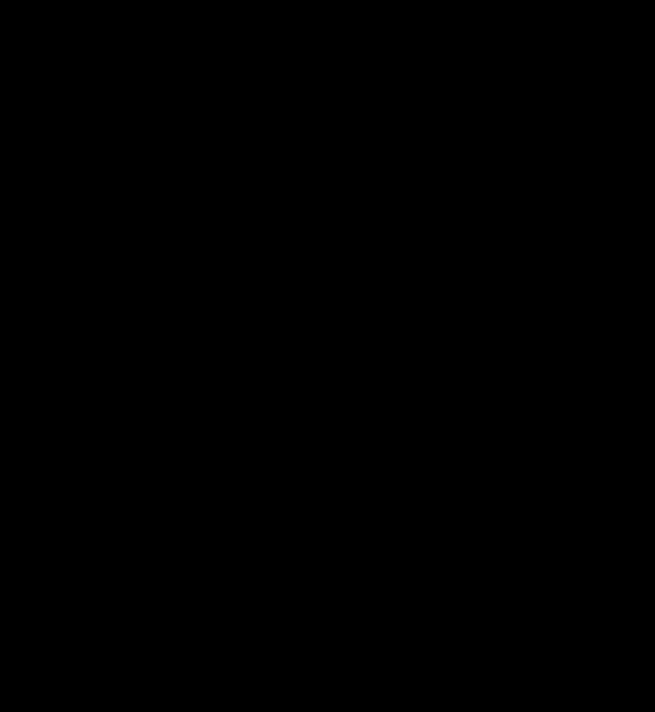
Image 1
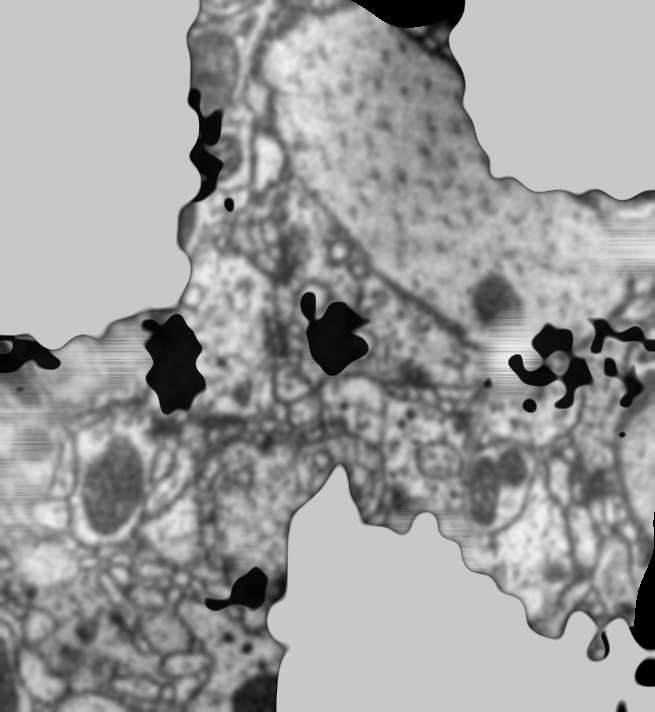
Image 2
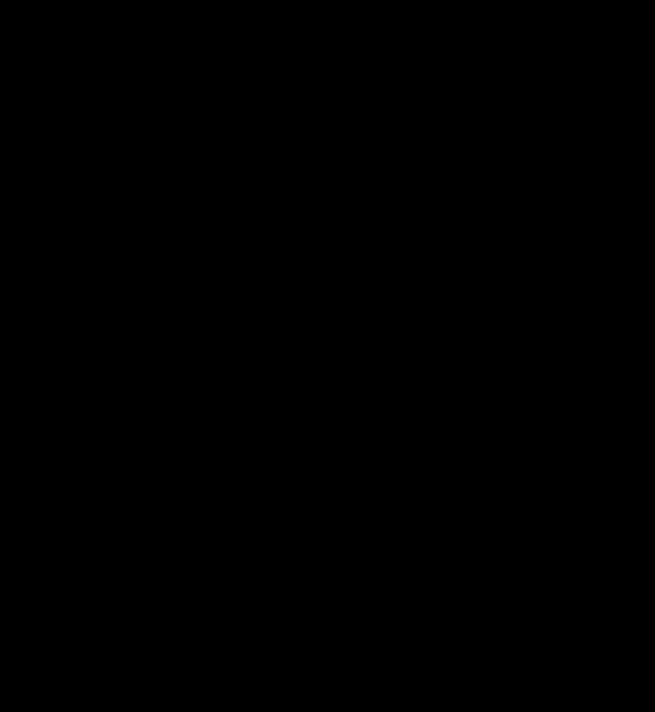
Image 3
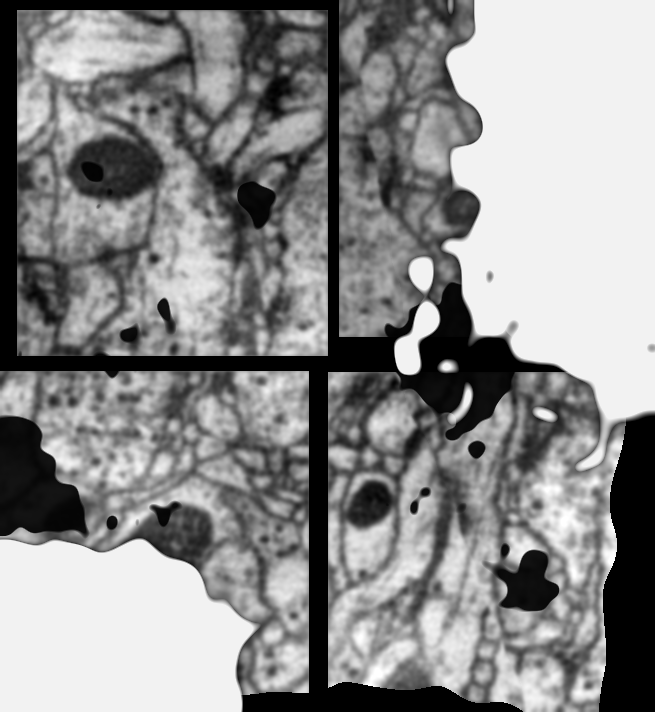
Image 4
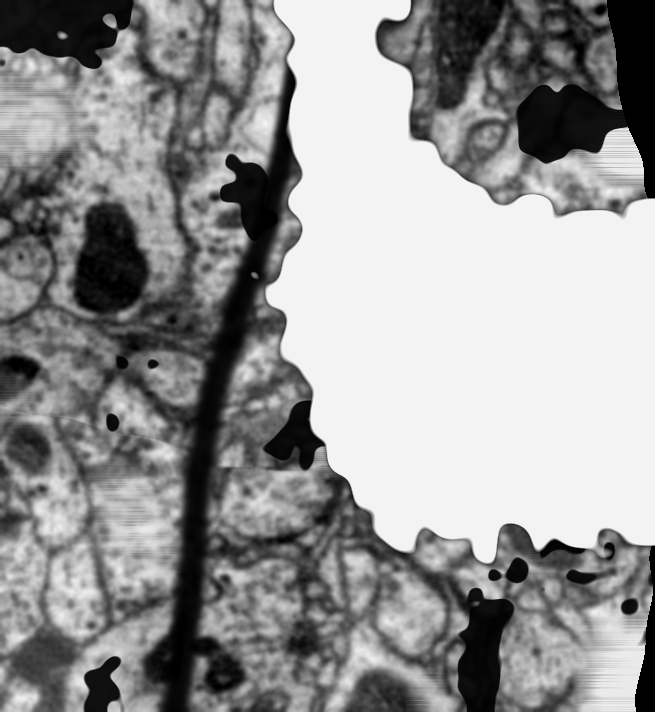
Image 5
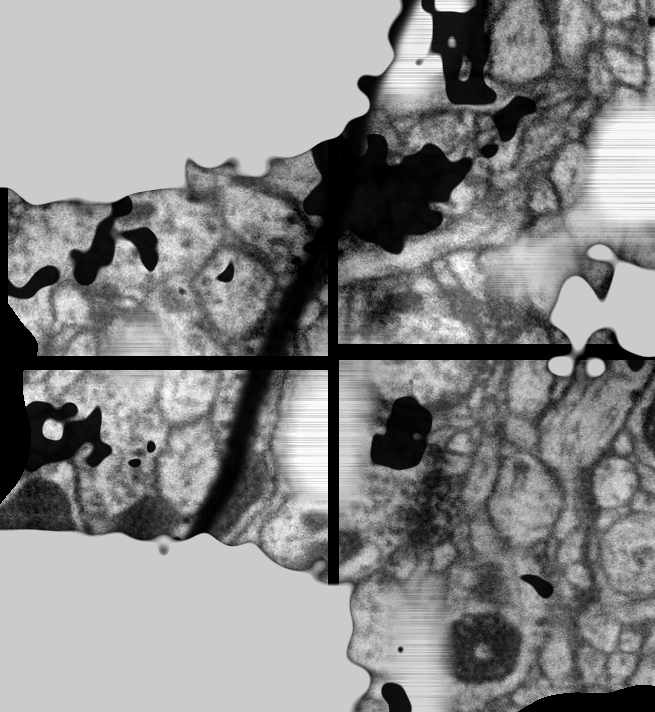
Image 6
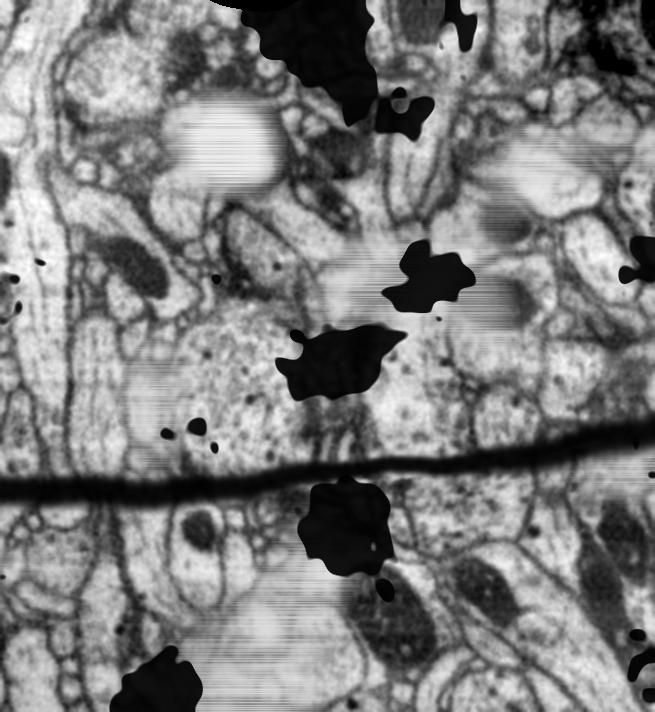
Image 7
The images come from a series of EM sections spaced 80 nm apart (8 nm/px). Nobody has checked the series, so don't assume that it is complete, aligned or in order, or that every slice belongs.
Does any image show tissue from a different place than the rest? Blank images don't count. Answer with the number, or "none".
2

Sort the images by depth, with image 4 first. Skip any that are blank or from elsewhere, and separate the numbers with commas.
4, 7, 6, 5

